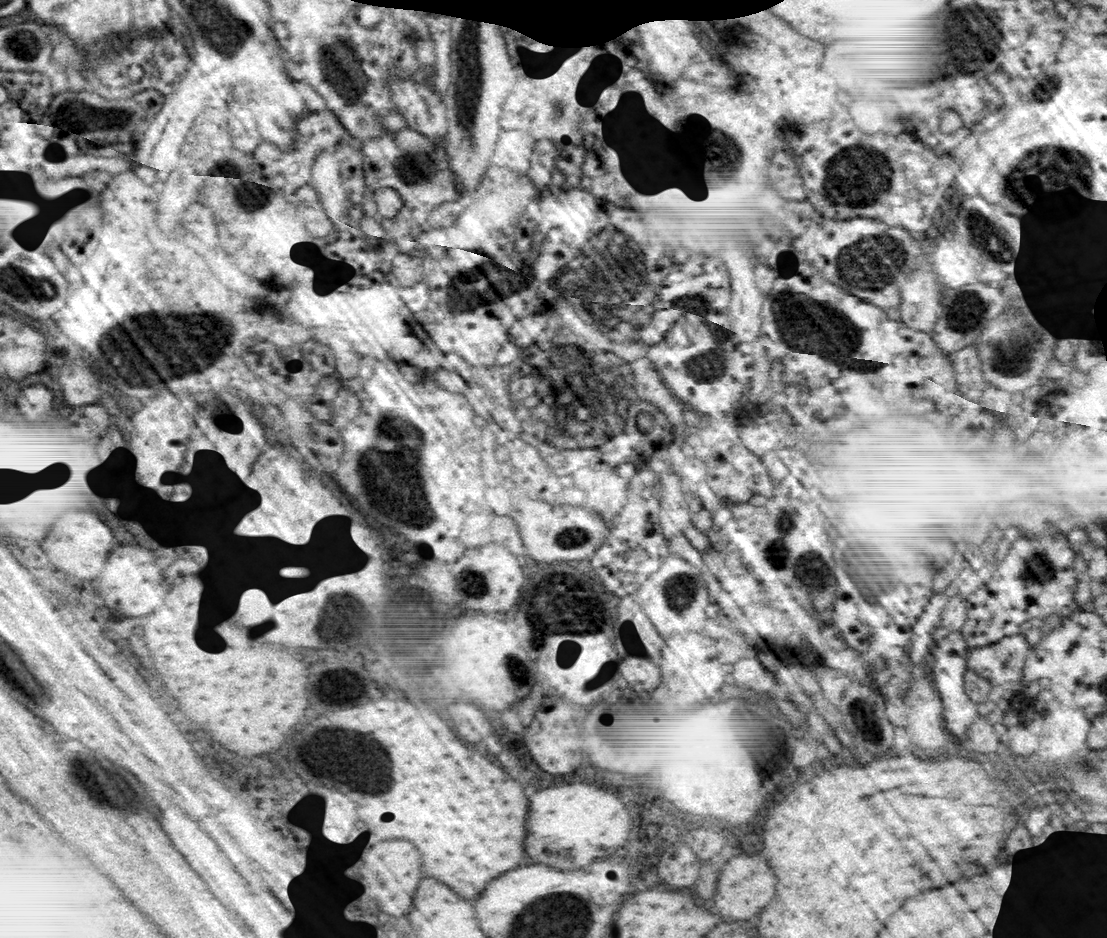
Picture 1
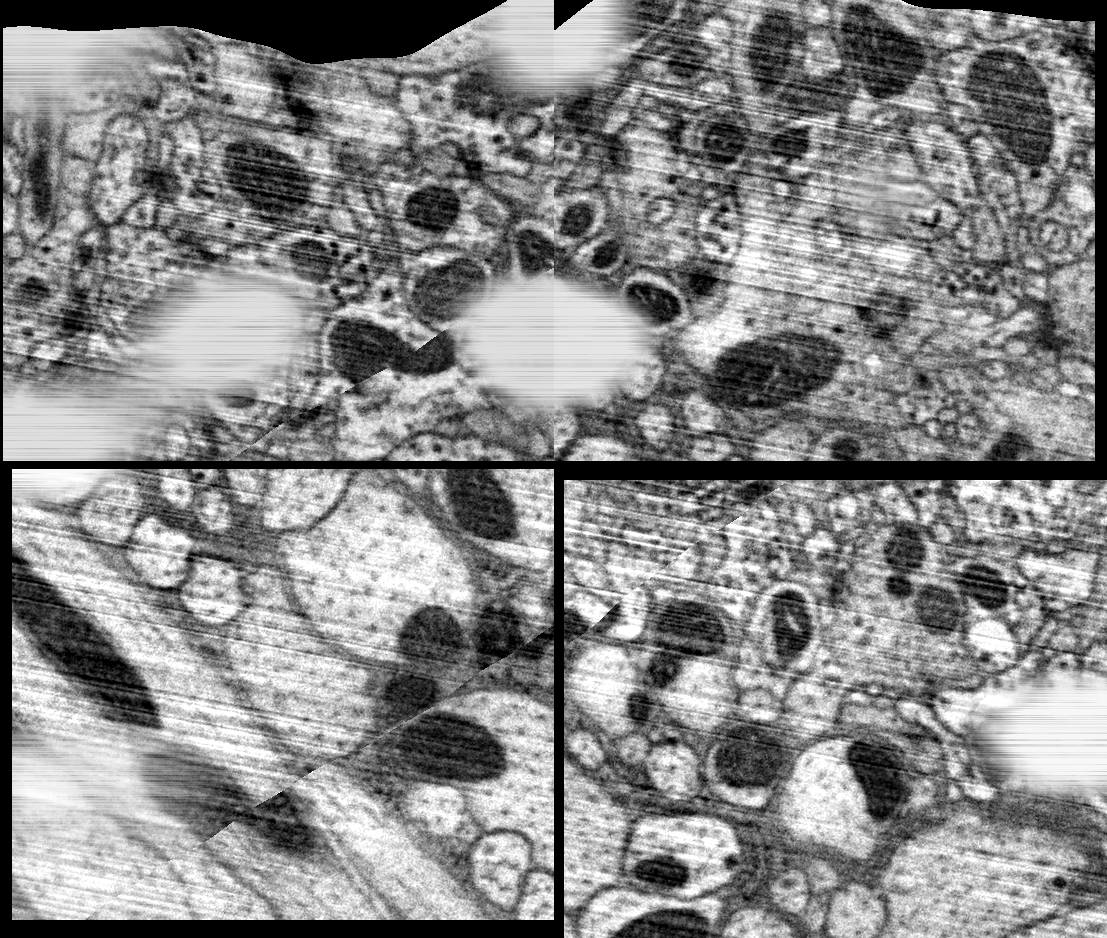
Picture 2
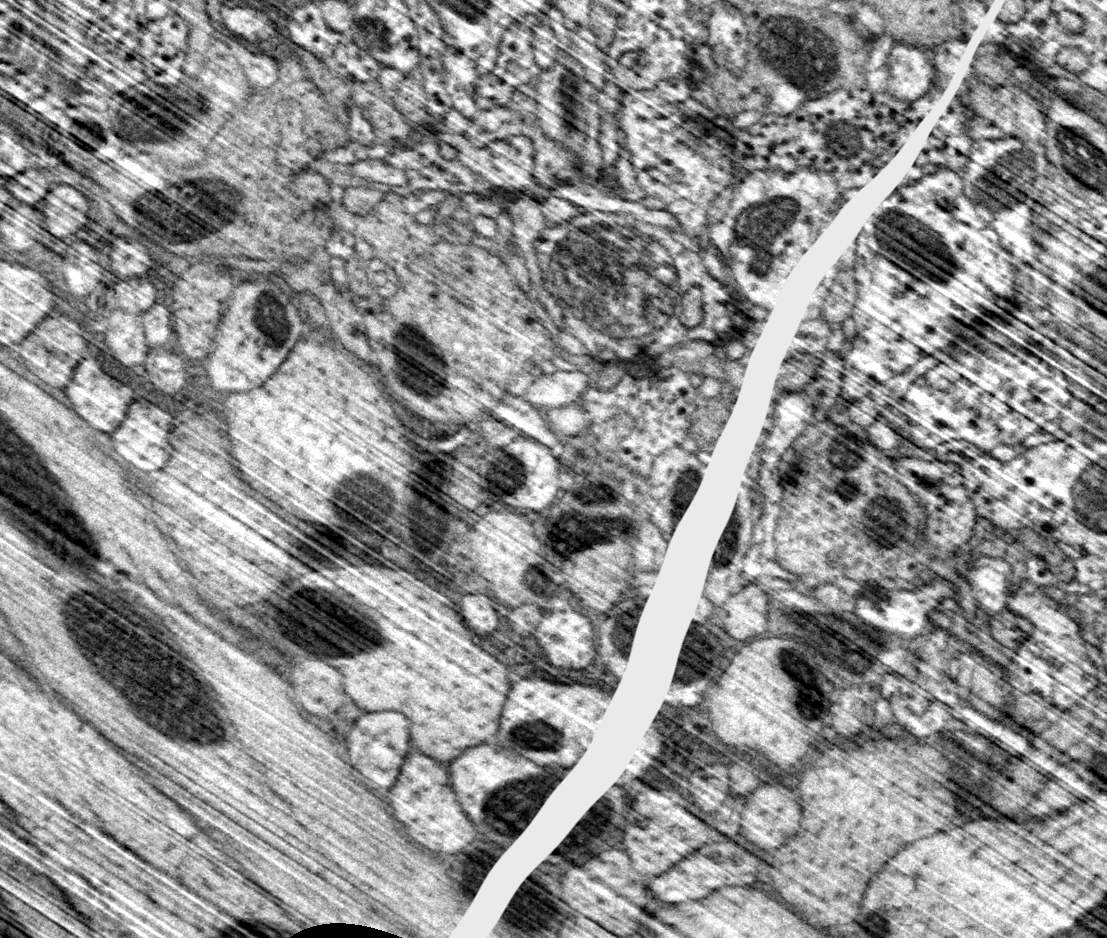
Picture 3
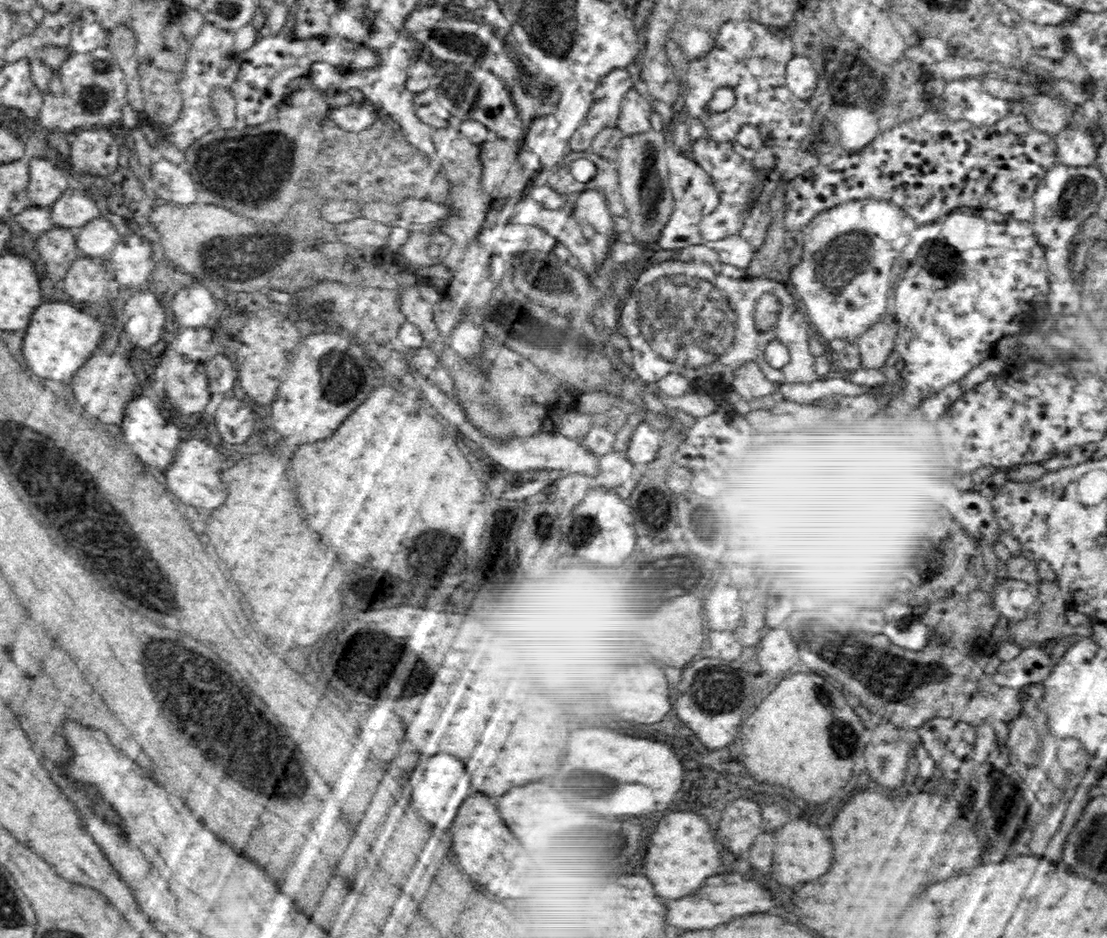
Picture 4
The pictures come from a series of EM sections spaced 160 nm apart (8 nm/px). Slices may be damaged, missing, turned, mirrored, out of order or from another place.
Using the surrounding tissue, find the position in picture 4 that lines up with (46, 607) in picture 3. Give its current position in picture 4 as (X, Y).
(123, 650)

